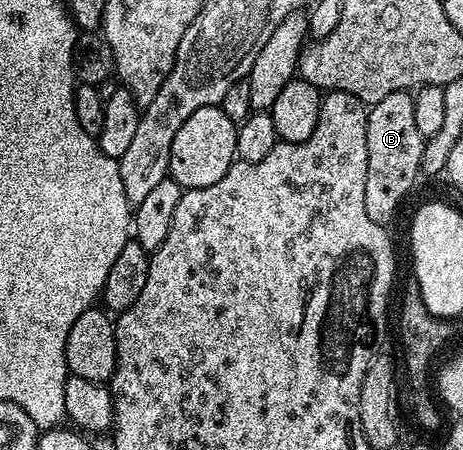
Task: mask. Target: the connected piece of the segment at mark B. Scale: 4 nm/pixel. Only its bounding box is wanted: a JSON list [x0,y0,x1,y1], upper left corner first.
[363,91,426,225]

